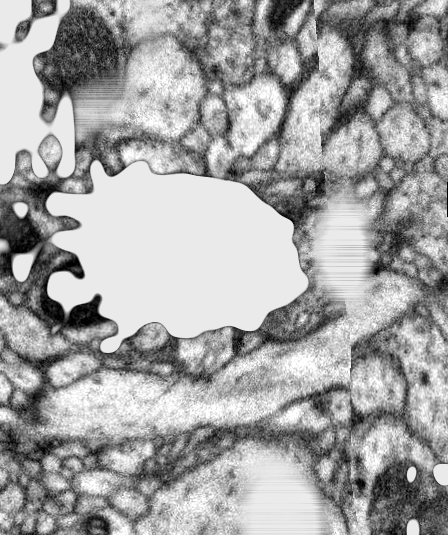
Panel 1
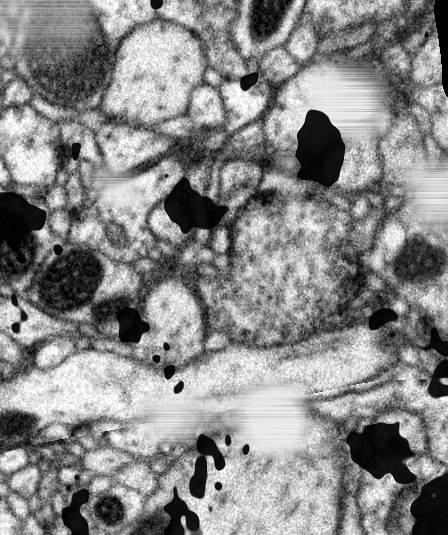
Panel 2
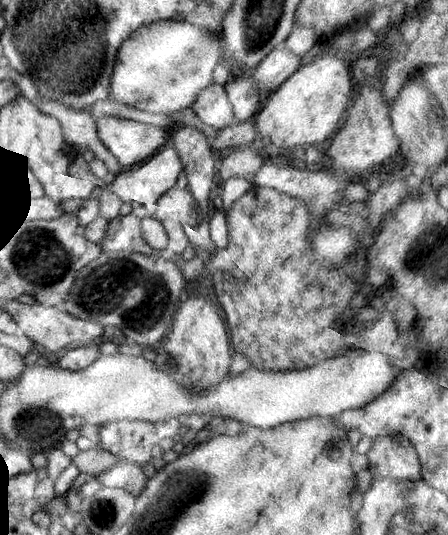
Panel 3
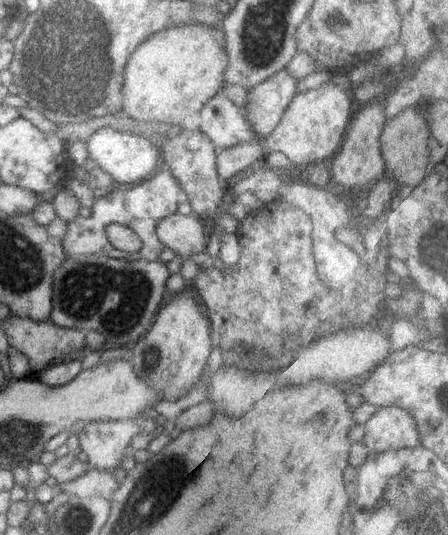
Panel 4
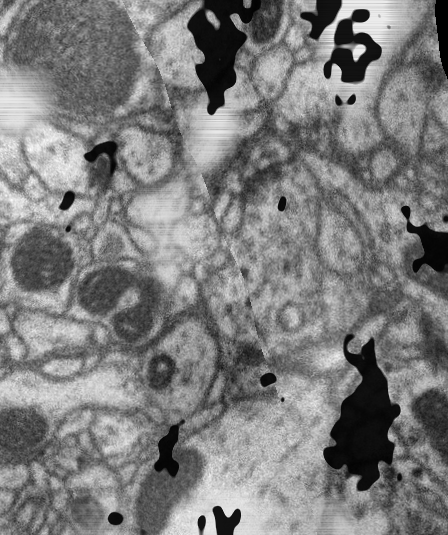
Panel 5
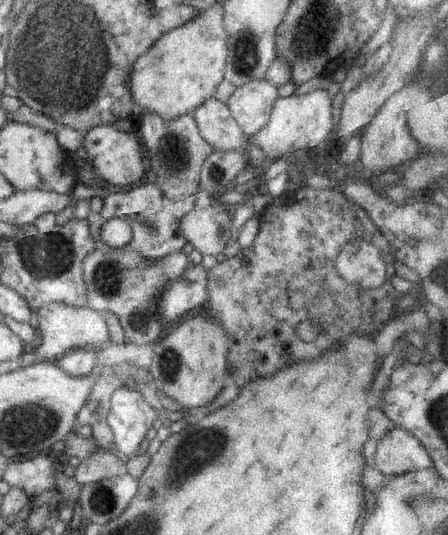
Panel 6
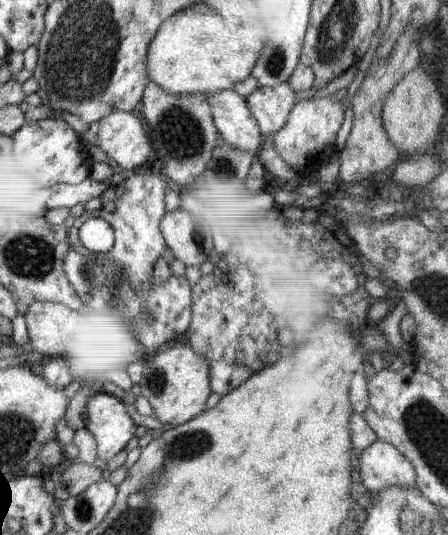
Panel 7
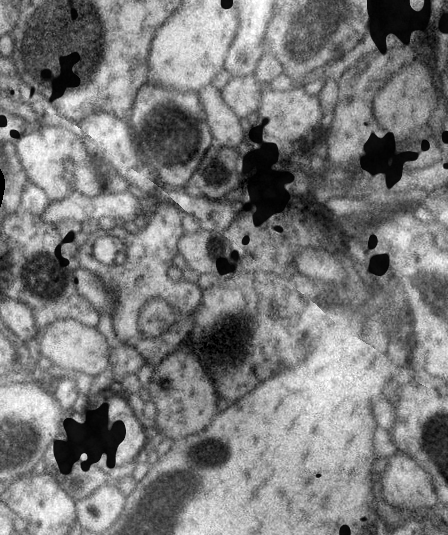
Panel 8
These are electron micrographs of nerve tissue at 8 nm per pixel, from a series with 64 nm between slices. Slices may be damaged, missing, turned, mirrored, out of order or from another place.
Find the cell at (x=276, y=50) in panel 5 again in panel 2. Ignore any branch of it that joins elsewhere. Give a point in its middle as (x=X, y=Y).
(x=279, y=66)

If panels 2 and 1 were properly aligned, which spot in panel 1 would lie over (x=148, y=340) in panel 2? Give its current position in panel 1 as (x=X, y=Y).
(x=184, y=357)

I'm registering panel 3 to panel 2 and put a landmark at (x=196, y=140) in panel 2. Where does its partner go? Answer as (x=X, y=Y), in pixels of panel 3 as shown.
(x=199, y=131)

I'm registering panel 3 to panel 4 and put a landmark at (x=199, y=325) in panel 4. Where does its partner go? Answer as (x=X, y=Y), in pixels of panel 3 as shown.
(x=216, y=340)

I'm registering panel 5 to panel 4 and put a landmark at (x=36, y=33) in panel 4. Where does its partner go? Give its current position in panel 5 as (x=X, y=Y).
(x=29, y=23)

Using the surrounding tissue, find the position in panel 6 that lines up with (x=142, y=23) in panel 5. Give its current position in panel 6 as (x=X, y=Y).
(x=123, y=53)

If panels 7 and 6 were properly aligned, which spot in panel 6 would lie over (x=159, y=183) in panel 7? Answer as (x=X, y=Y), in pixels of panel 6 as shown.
(x=151, y=202)

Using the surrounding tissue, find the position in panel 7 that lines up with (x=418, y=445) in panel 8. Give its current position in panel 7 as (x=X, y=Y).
(x=399, y=437)

